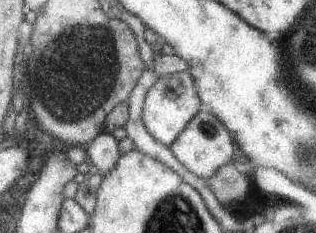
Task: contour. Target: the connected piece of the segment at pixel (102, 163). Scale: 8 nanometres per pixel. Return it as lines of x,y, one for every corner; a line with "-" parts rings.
100,133
86,147
87,162
98,169
102,175
106,175
120,157
119,142
112,133

